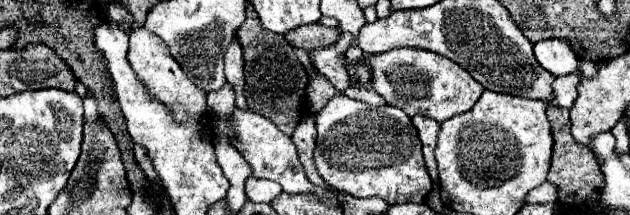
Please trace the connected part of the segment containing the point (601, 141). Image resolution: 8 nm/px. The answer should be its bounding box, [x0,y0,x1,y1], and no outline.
[588,132,614,162]

